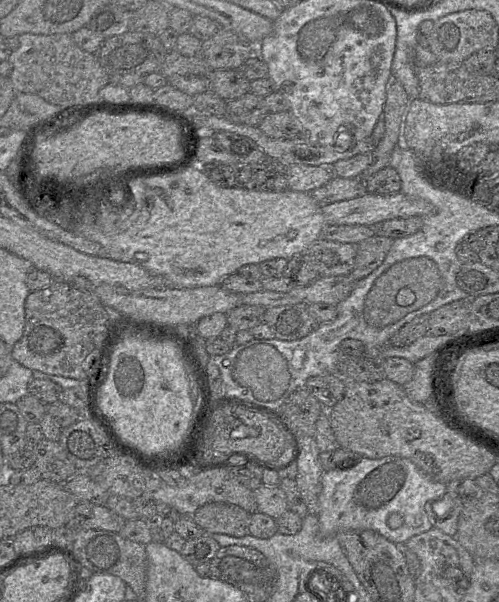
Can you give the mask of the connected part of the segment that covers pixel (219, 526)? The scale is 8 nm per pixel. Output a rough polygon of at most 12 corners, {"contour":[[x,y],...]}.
{"contour":[[208,503],[192,517],[205,534],[249,534],[251,514]]}

